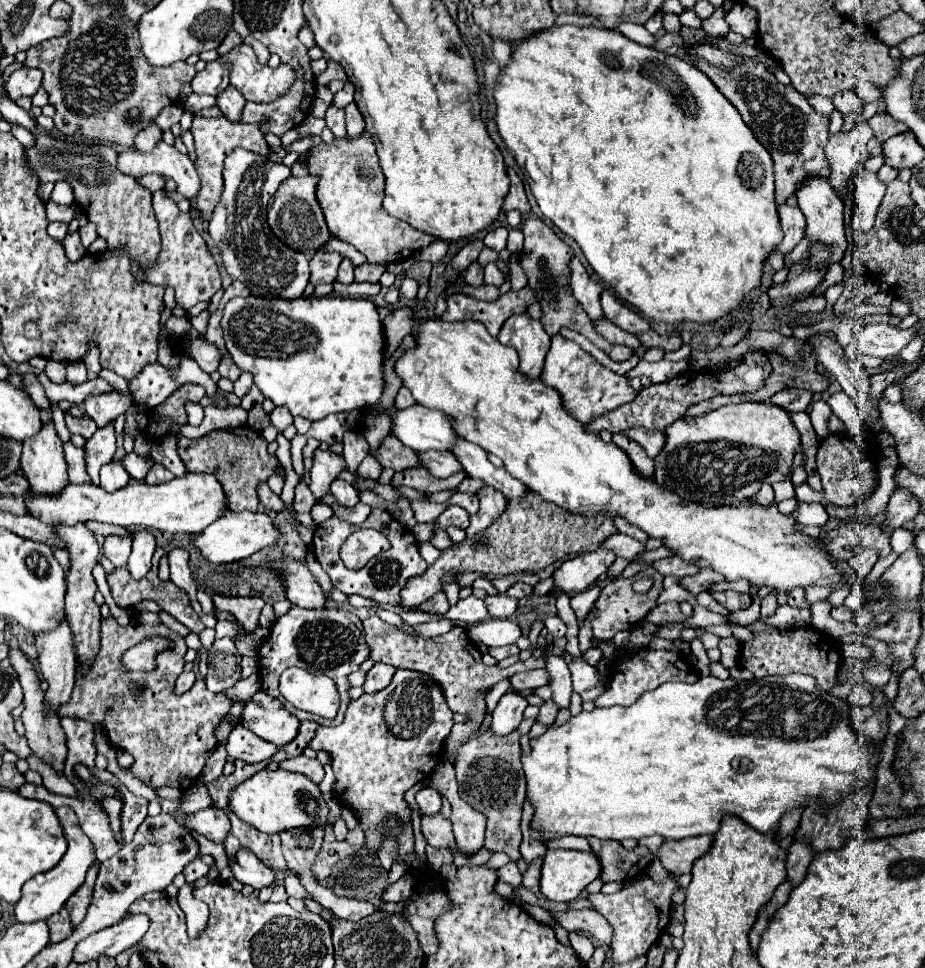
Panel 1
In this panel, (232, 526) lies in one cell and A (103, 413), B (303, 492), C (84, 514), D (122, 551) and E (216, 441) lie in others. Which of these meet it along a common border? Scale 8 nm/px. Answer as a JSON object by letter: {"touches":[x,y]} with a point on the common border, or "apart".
{"A":"apart","B":"apart","C":{"touches":[211,523]},"D":"apart","E":{"touches":[242,510]}}

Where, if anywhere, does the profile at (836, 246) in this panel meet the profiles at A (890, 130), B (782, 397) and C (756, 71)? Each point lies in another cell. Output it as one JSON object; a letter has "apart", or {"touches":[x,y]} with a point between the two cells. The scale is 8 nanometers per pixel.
{"A":"apart","B":"apart","C":{"touches":[807,177]}}

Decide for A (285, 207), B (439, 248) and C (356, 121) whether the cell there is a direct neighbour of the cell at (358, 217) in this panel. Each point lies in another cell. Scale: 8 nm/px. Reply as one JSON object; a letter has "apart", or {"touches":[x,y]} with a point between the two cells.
{"A":{"touches":[320,204]},"B":{"touches":[426,246]},"C":{"touches":[356,137]}}

